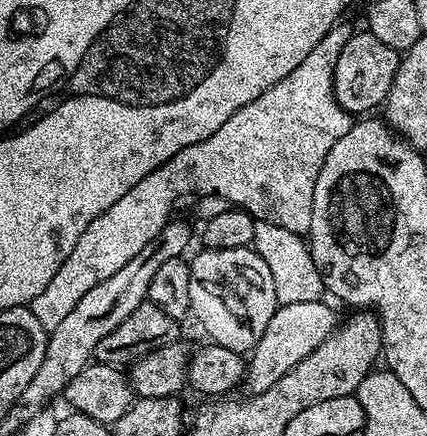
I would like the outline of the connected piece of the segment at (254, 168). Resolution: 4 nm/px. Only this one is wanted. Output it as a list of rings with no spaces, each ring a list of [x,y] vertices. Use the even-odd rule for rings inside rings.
[[[338,24],[311,48],[311,56],[295,68],[279,84],[271,84],[263,96],[259,96],[251,104],[239,108],[219,132],[207,136],[207,140],[199,140],[199,144],[191,144],[183,148],[183,152],[175,152],[171,160],[167,160],[155,172],[143,176],[131,192],[125,193],[107,212],[95,216],[91,224],[75,240],[75,248],[71,248],[71,256],[59,264],[59,272],[51,276],[51,284],[35,296],[35,300],[30,302],[28,308],[35,312],[35,320],[43,324],[45,331],[59,328],[59,323],[67,317],[67,312],[95,288],[95,284],[103,284],[107,276],[112,276],[114,272],[119,272],[127,260],[133,259],[138,252],[143,252],[147,244],[151,244],[161,235],[161,229],[171,221],[169,214],[176,204],[177,198],[185,198],[188,194],[214,194],[217,198],[222,198],[222,203],[232,204],[237,208],[244,208],[246,212],[253,215],[258,222],[270,222],[279,224],[279,228],[287,228],[287,232],[295,232],[302,236],[308,235],[311,228],[311,208],[315,204],[315,180],[319,180],[319,168],[323,168],[323,160],[327,160],[327,152],[335,148],[335,143],[347,136],[347,132],[353,127],[354,115],[348,114],[343,107],[337,103],[337,97],[333,95],[333,73],[335,64],[339,60],[339,55],[343,53],[343,44],[355,32],[354,27]]]

